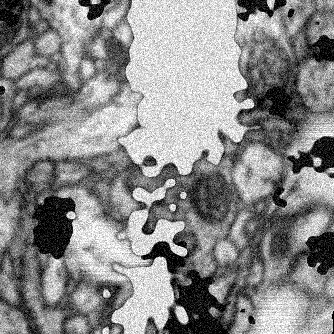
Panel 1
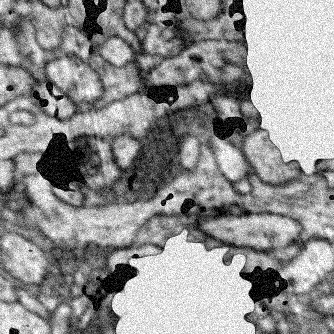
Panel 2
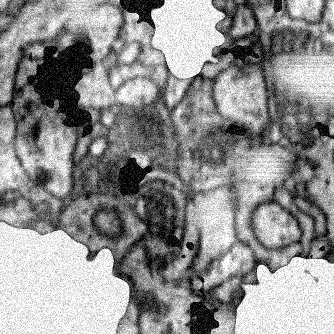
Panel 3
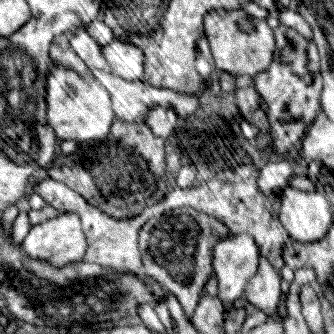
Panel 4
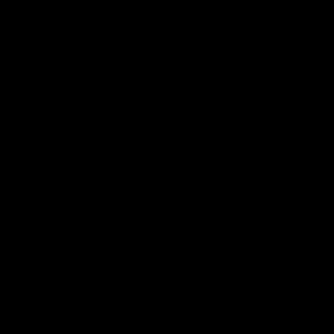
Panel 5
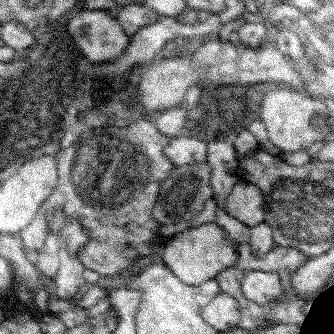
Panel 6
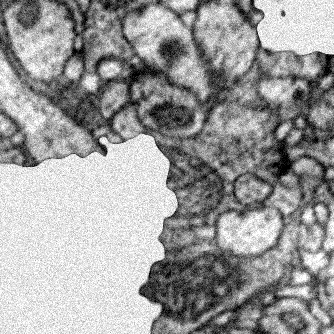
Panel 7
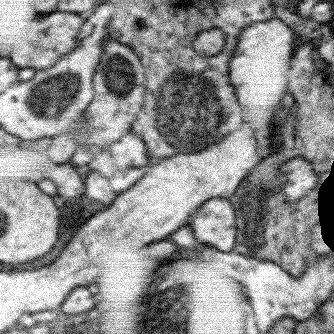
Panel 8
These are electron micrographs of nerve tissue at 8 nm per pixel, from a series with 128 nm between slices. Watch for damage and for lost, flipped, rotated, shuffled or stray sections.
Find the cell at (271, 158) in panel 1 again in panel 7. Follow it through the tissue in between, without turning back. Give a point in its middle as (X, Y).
(226, 36)

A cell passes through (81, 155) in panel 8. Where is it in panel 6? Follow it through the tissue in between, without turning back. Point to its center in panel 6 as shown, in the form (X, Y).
(189, 151)

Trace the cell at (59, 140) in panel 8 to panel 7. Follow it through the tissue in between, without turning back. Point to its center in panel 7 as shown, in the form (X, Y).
(112, 69)

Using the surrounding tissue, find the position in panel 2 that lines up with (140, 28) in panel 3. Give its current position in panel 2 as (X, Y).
(254, 196)

